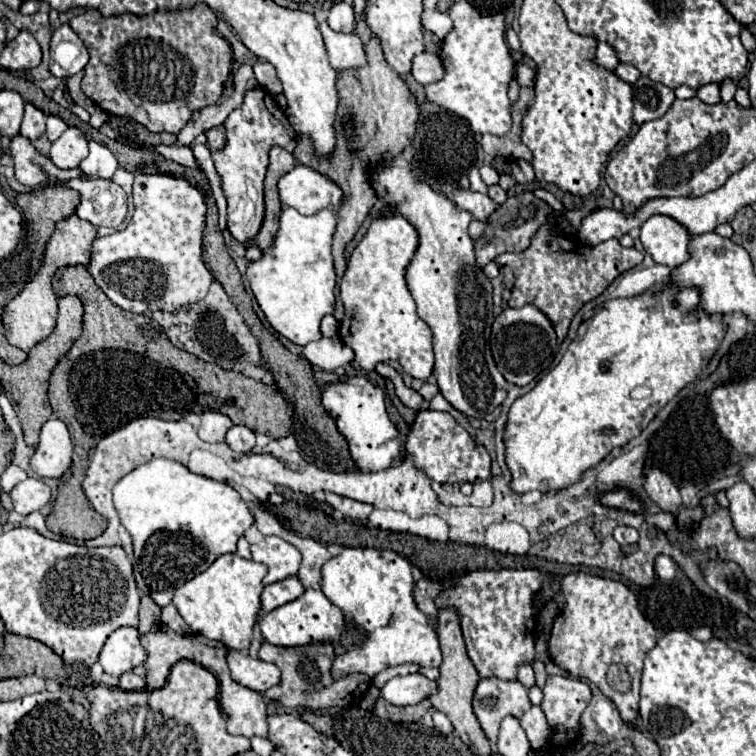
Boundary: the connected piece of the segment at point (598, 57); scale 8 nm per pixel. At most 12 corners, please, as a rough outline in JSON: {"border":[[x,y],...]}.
{"border":[[607,42],[597,44],[595,64],[615,70],[619,60]]}

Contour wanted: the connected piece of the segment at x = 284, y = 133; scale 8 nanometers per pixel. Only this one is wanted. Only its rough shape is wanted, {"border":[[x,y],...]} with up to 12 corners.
{"border":[[263,88],[223,122],[213,162],[227,228],[249,242],[263,222],[271,146],[295,146]]}

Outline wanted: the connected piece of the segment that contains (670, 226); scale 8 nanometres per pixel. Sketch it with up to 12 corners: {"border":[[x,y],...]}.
{"border":[[663,214],[641,224],[655,264],[689,258],[687,230]]}

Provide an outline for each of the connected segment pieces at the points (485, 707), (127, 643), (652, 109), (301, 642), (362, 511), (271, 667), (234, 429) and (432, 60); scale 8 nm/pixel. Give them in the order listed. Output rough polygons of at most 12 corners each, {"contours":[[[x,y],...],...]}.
{"contours":[[[481,678],[473,712],[495,746],[505,716],[521,716],[529,690]],[[117,628],[103,644],[99,664],[121,676],[141,666],[147,652],[137,628]],[[641,76],[633,122],[661,118],[673,104],[671,88]],[[321,590],[263,614],[261,634],[269,644],[333,644],[363,628]],[[327,492],[329,502],[343,518],[367,518],[373,510],[351,498]],[[229,650],[231,678],[255,692],[279,684],[275,664]],[[231,426],[225,442],[235,452],[251,452],[255,432]],[[437,54],[415,56],[411,74],[419,84],[437,82],[443,64]]]}

